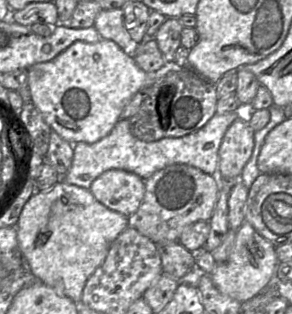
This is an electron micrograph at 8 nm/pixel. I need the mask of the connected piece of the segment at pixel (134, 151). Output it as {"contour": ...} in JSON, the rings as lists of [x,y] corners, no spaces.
{"contour":[[[237,113],[217,114],[199,130],[179,138],[163,138],[154,142],[137,139],[130,130],[129,120],[120,119],[112,131],[96,143],[78,142],[73,144],[73,161],[61,181],[89,190],[93,181],[103,172],[119,169],[134,173],[143,180],[157,171],[174,164],[185,164],[202,172],[217,176],[219,148],[228,127],[240,118]]]}

